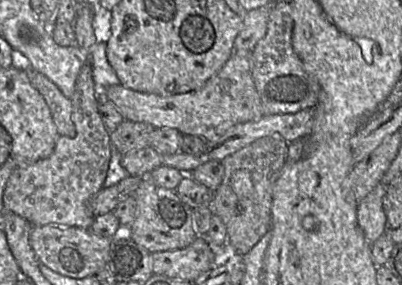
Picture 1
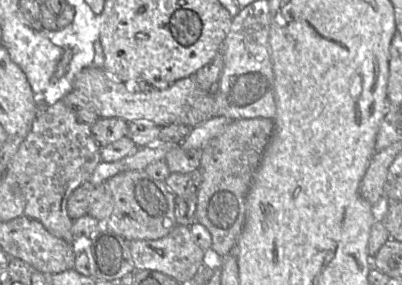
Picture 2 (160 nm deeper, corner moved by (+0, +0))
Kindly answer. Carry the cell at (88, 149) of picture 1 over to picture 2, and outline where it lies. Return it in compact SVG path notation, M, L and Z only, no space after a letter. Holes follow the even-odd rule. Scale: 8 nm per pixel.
M62 100L42 107L32 127L9 162L4 178L14 180L24 198L24 216L39 221L52 235L72 244L73 220L67 213L72 192L88 182L102 161L100 145L94 139L91 125L79 120Z

